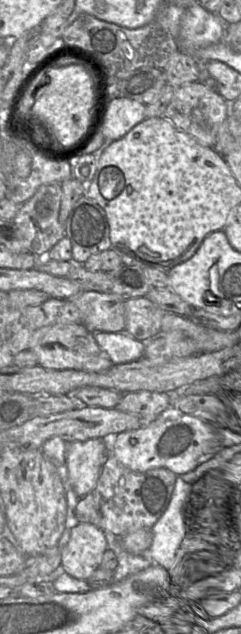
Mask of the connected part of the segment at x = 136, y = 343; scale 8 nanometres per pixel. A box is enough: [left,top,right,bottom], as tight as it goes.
[95,332,145,365]

